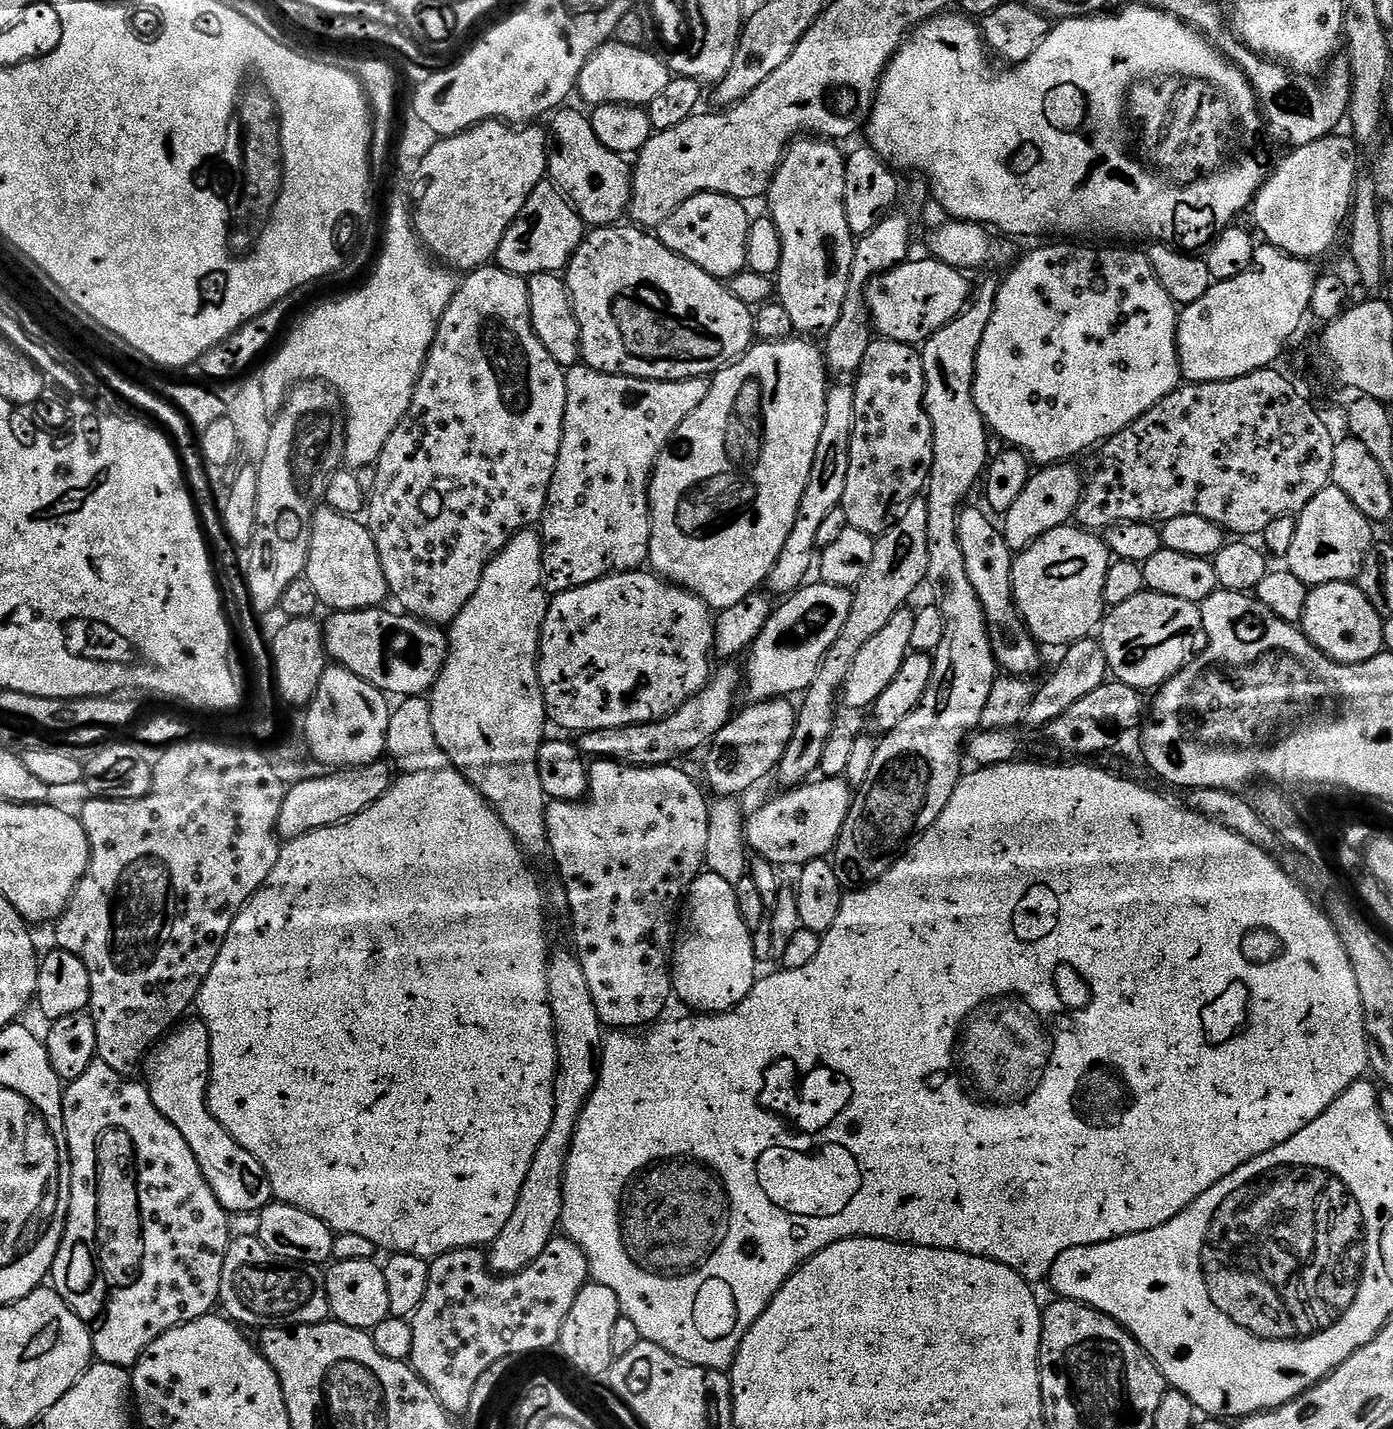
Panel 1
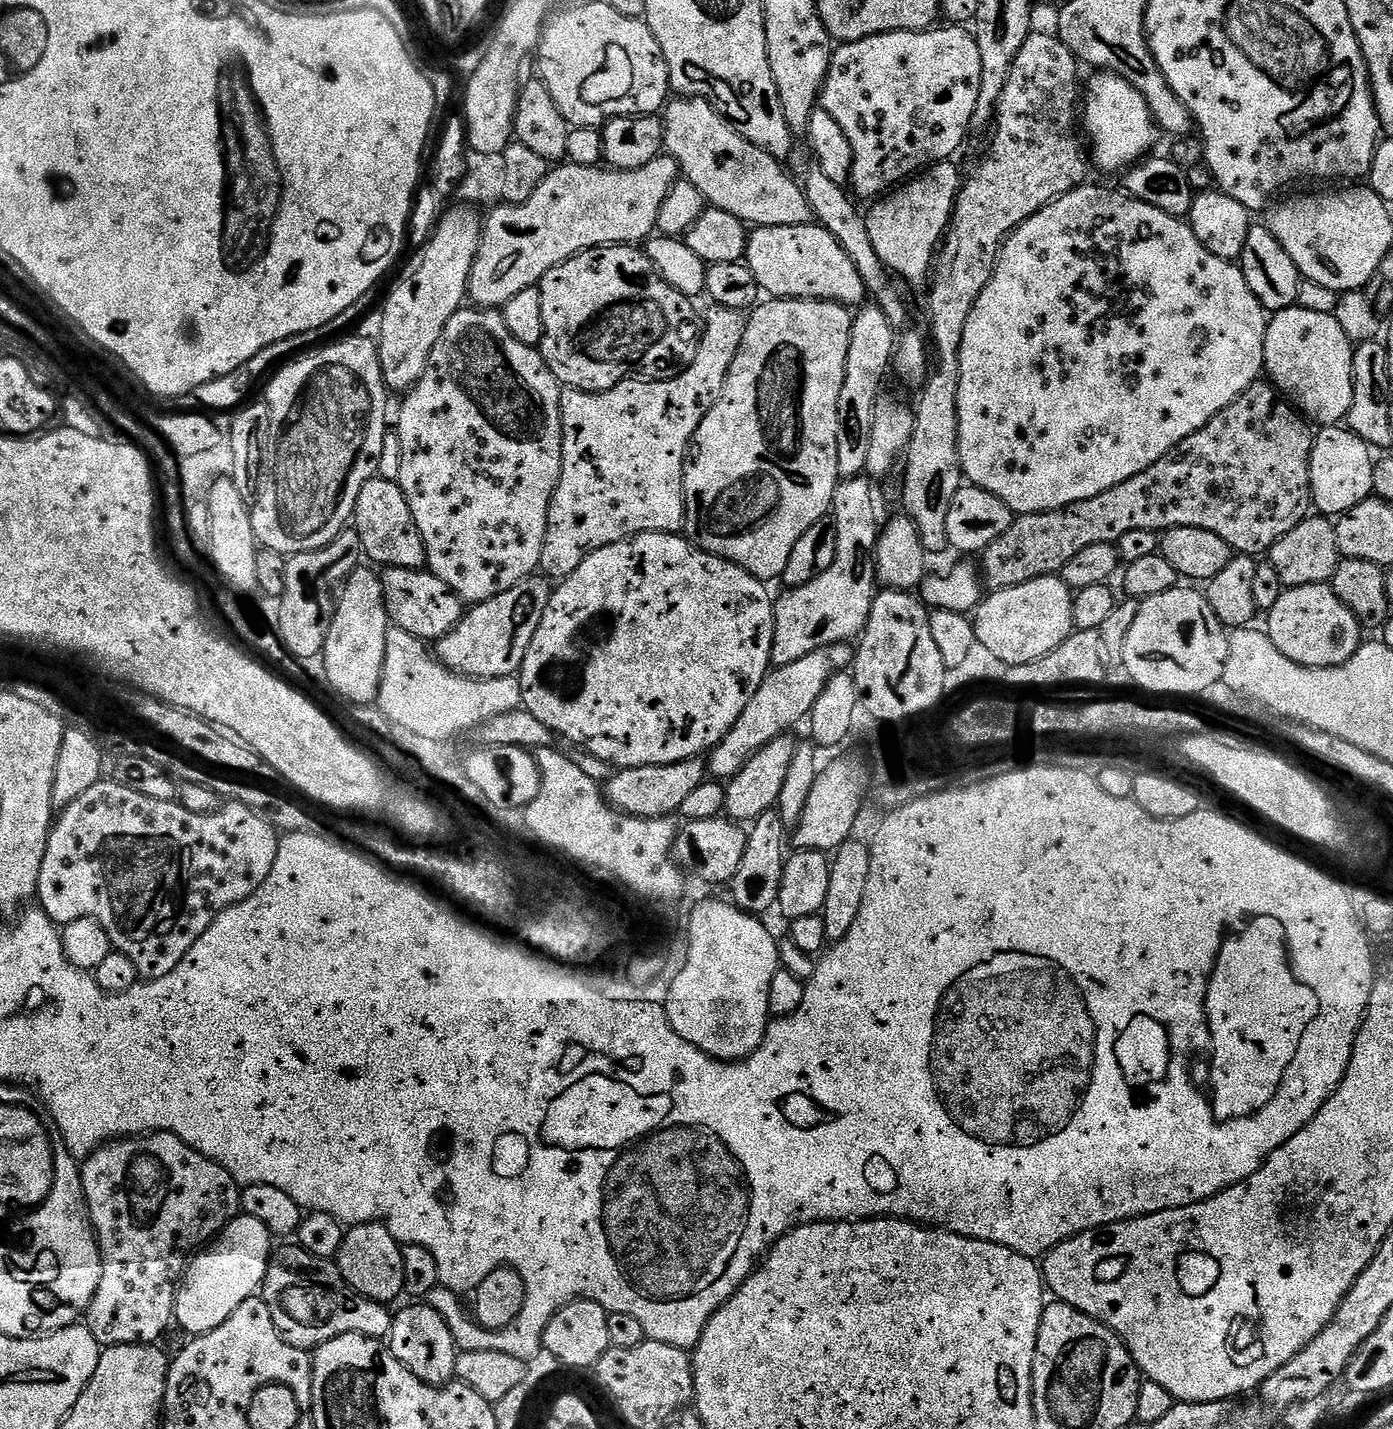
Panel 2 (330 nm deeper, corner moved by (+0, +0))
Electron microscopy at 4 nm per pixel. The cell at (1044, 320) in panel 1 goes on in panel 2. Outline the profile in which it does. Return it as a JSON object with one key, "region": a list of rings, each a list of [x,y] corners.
{"region":[[[1085,182],[1079,188],[1070,190],[1065,196],[1052,200],[1045,208],[1038,210],[1029,220],[1022,222],[1012,231],[1011,236],[1004,241],[1001,247],[1000,257],[996,260],[994,274],[990,278],[990,282],[986,282],[986,290],[982,290],[982,294],[978,294],[978,302],[974,302],[974,306],[970,310],[970,318],[966,318],[966,330],[962,330],[960,381],[958,382],[960,467],[964,469],[969,485],[981,488],[998,498],[1002,498],[1002,502],[1006,502],[1006,506],[1013,514],[1021,516],[1034,514],[1035,512],[1058,510],[1059,508],[1070,506],[1074,502],[1089,500],[1106,490],[1110,490],[1114,486],[1118,486],[1122,482],[1126,482],[1130,478],[1134,478],[1134,474],[1142,474],[1142,470],[1154,466],[1154,462],[1158,462],[1158,458],[1170,454],[1170,450],[1174,450],[1183,440],[1190,438],[1190,434],[1202,430],[1206,426],[1206,422],[1210,422],[1218,413],[1226,410],[1226,406],[1230,406],[1235,402],[1250,385],[1257,383],[1265,371],[1263,343],[1266,342],[1266,332],[1270,316],[1258,302],[1254,290],[1250,290],[1250,286],[1246,282],[1244,272],[1240,269],[1239,263],[1218,258],[1218,254],[1210,254],[1210,250],[1206,250],[1206,246],[1202,246],[1202,242],[1198,242],[1192,225],[1185,222],[1181,217],[1171,216],[1166,214],[1166,210],[1158,210],[1146,202],[1135,200],[1135,198],[1129,196],[1123,190],[1115,192],[1112,188],[1099,188],[1098,185],[1092,183]]]}

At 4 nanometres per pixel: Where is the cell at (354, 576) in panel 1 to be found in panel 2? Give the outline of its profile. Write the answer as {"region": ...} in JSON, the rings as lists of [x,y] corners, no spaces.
{"region":[[[384,568],[384,601],[388,619],[395,627],[425,642],[441,640],[466,615],[466,605],[442,578],[424,568]]]}

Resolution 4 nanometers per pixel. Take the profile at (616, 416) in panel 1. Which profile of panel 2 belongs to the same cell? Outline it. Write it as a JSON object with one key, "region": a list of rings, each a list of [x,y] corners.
{"region":[[[712,306],[708,312],[708,325],[702,328],[699,344],[694,349],[687,368],[679,374],[673,375],[671,380],[659,378],[629,378],[605,392],[579,392],[577,388],[564,388],[560,394],[560,417],[562,418],[562,474],[558,486],[552,495],[550,510],[548,511],[548,529],[546,530],[546,542],[542,546],[542,558],[539,571],[545,577],[559,582],[564,577],[574,574],[578,566],[590,554],[610,546],[614,542],[628,540],[631,536],[637,536],[643,532],[671,532],[679,533],[684,527],[684,462],[688,459],[688,450],[692,442],[692,436],[698,430],[702,418],[716,405],[717,398],[722,394],[726,374],[730,370],[730,362],[734,362],[734,354],[738,354],[738,346],[742,346],[742,334],[746,334],[748,316],[739,308],[721,308]]]}

